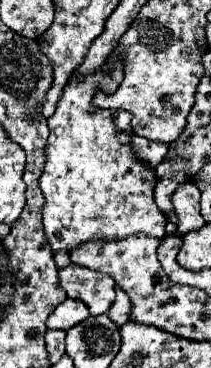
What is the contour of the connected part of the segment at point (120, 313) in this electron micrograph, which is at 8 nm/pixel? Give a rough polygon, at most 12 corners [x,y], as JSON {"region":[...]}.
{"region":[[116,286],[108,316],[116,326],[128,322],[130,300]]}

